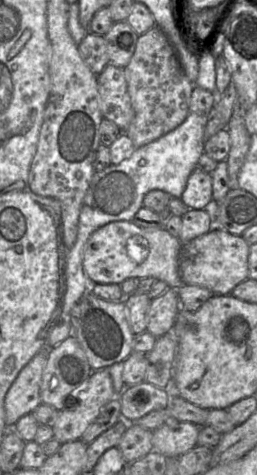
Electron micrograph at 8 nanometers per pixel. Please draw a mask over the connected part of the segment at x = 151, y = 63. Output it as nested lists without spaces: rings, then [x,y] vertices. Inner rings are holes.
[[[156,25],[138,36],[134,53],[124,71],[128,93],[134,109],[134,118],[127,130],[123,132],[130,137],[136,148],[157,140],[174,130],[187,118],[191,112],[190,98],[195,85],[183,73],[171,44]]]

